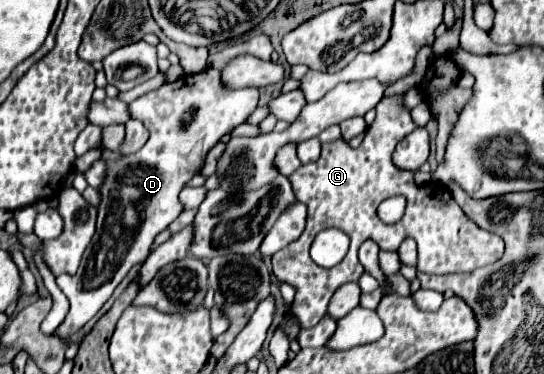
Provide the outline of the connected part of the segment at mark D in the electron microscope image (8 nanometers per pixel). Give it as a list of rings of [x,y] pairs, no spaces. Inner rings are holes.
[[[216,68],[182,76],[176,82],[150,90],[128,104],[128,114],[150,130],[150,138],[138,152],[126,154],[116,162],[106,162],[104,182],[98,188],[100,206],[92,244],[84,252],[82,264],[74,276],[62,274],[56,278],[58,288],[70,300],[70,312],[58,326],[58,336],[80,330],[112,296],[128,270],[150,254],[156,234],[168,228],[182,214],[184,206],[178,194],[188,180],[200,172],[208,150],[238,124],[244,124],[256,110],[256,104],[256,88],[220,90]],[[126,190],[130,190],[130,196]]]

